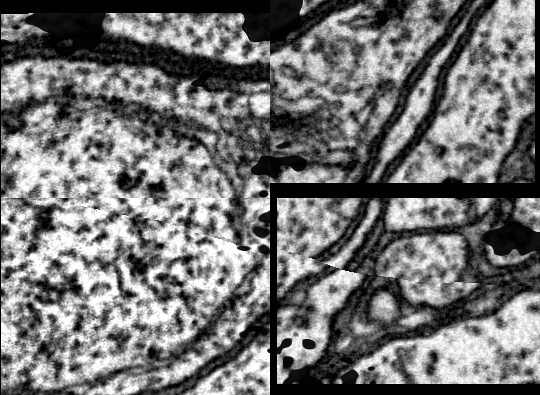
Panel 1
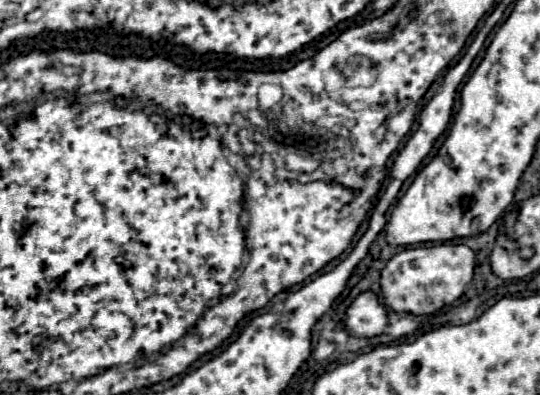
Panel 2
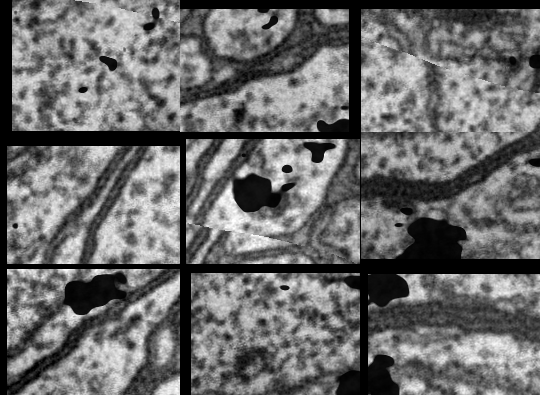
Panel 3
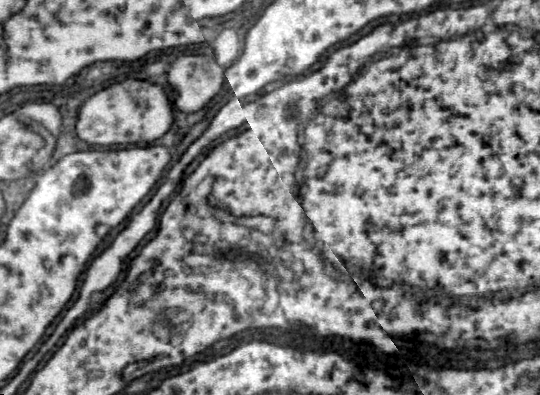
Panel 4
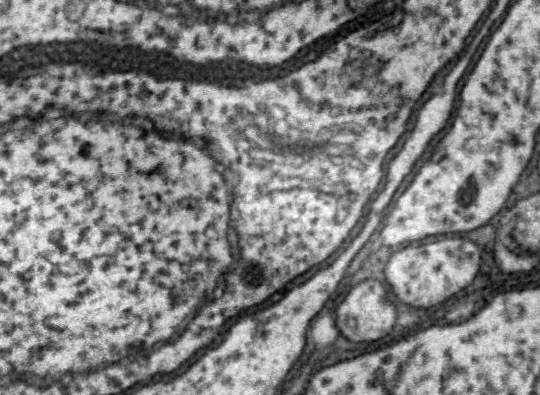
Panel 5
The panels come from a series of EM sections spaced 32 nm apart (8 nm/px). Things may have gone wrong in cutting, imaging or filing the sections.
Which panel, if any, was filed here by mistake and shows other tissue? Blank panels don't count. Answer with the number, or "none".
none

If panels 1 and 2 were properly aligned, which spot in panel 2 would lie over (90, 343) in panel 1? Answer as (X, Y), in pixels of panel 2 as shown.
(79, 341)

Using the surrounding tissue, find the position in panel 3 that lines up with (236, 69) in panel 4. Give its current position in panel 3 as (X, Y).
(152, 321)

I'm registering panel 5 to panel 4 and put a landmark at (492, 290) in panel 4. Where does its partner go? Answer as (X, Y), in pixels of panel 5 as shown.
(32, 122)

